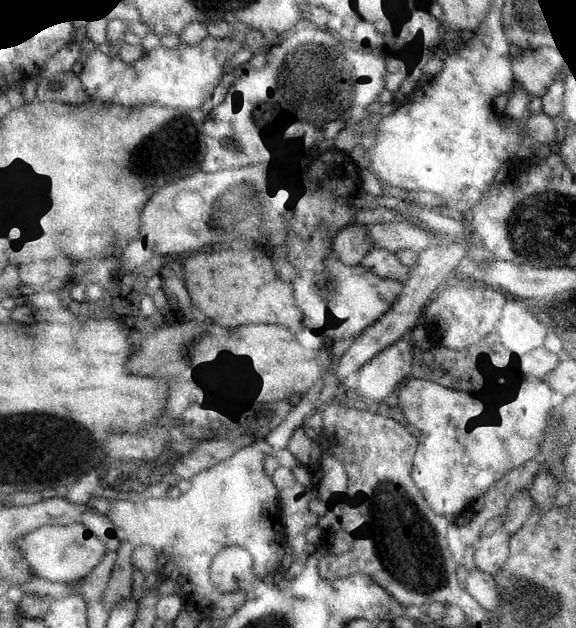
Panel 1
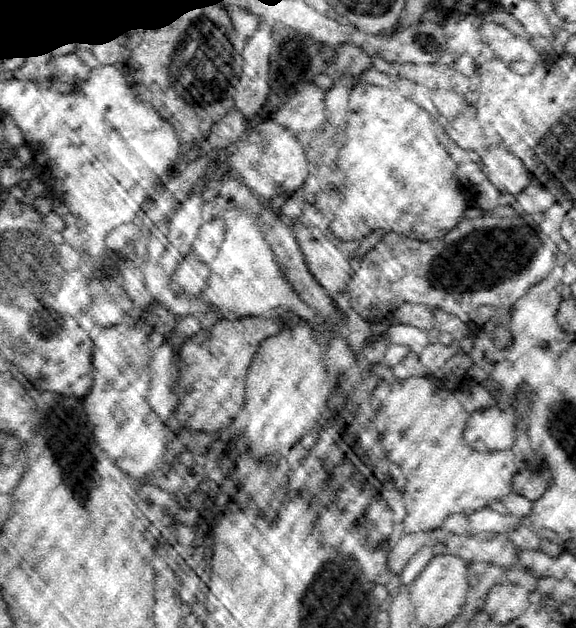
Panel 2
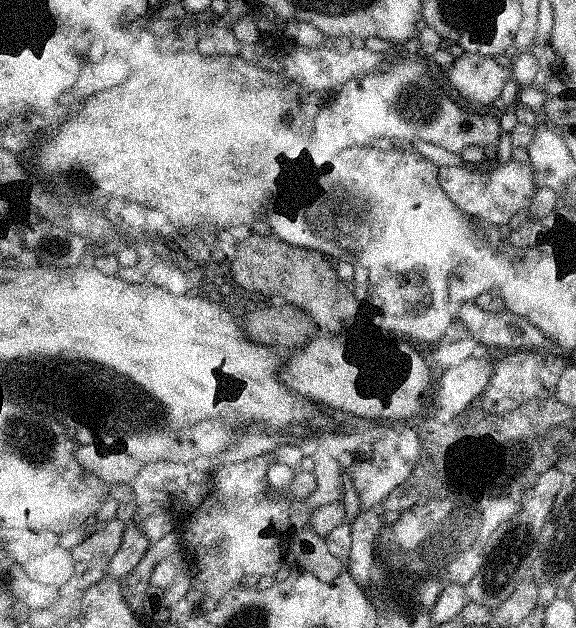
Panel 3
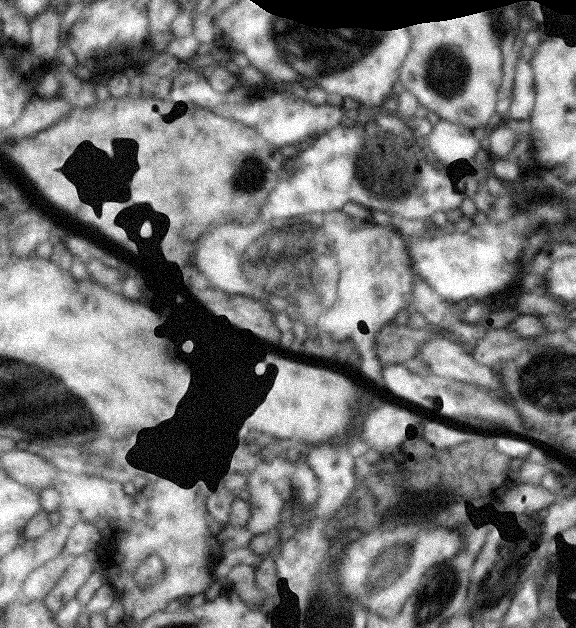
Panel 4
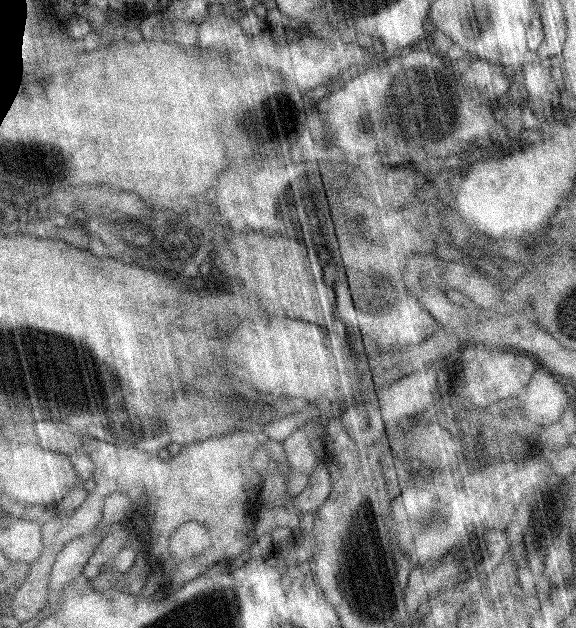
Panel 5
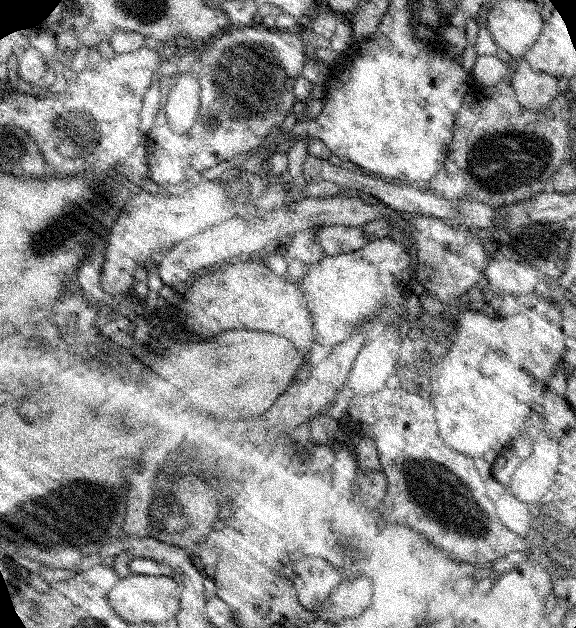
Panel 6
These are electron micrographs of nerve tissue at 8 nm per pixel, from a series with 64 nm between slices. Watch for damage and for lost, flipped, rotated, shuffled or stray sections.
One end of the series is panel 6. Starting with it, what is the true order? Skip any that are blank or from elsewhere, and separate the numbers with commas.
6, 2, 1, 5, 4, 3

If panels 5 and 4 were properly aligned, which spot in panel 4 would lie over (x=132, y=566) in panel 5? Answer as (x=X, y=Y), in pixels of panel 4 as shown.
(x=92, y=599)

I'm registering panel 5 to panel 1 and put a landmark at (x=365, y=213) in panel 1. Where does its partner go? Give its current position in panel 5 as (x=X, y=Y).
(x=428, y=244)

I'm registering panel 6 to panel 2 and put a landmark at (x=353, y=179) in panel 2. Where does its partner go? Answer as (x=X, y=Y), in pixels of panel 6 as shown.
(x=466, y=346)

